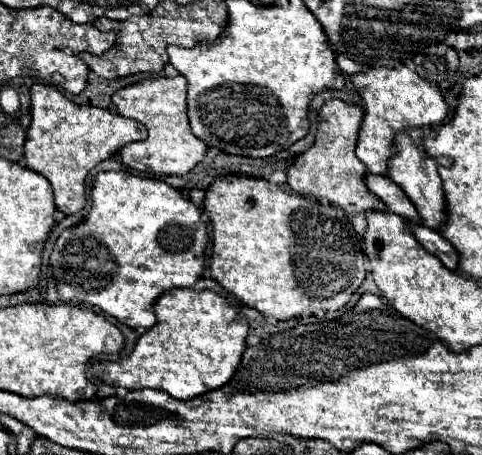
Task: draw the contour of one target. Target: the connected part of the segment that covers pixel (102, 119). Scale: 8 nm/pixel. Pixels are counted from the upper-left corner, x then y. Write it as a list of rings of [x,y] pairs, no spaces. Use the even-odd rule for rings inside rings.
[[[34,84],[30,88],[30,96],[34,108],[30,108],[32,122],[28,126],[24,144],[26,166],[42,174],[52,184],[56,208],[60,212],[76,214],[86,204],[84,180],[88,172],[98,162],[114,156],[124,144],[144,140],[146,128],[132,118],[118,116],[116,112],[112,114],[104,108],[78,106],[48,84]]]

